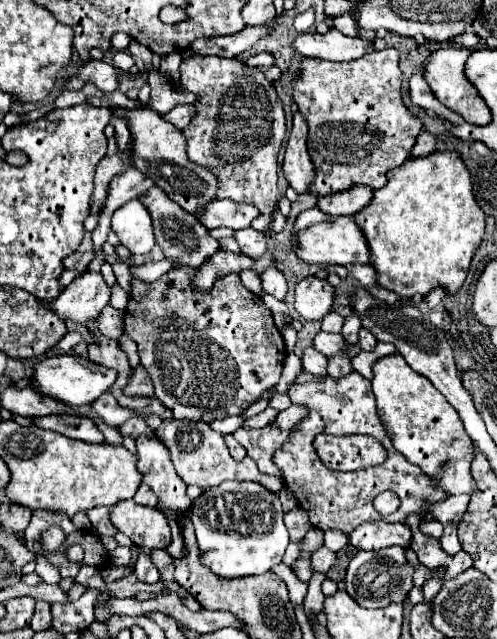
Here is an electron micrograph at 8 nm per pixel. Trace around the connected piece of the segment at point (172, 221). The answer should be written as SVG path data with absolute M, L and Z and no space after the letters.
M152 186L150 192L140 196L142 204L148 208L152 222L154 222L154 236L156 244L160 244L164 256L168 262L174 264L174 268L200 268L206 256L212 256L218 250L218 242L210 236L208 228L204 228L198 218L182 210L174 200L166 196L166 192L158 186Z

